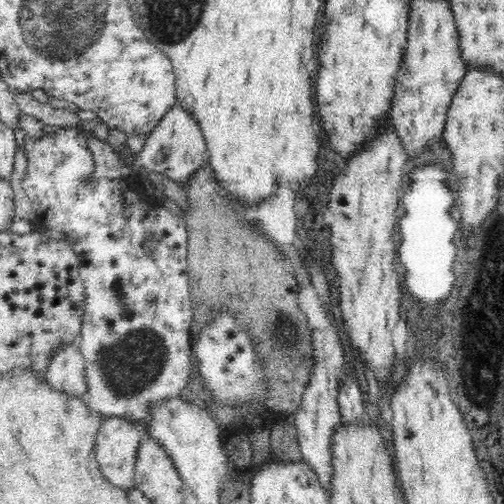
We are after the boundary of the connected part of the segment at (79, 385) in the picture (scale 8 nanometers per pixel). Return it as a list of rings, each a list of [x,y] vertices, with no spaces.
[[[74,342],[60,345],[55,353],[52,353],[45,378],[54,389],[70,397],[81,398],[87,392],[85,371],[85,359],[78,342]]]

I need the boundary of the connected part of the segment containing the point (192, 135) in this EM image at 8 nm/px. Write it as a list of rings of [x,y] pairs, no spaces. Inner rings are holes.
[[[176,104],[166,111],[154,130],[148,135],[142,150],[133,154],[132,164],[142,166],[146,170],[162,172],[182,185],[192,178],[195,170],[207,164],[206,154],[206,143],[198,121],[190,115],[190,111]]]

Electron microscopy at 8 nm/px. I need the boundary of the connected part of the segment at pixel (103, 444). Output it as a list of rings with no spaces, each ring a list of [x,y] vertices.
[[[126,417],[102,418],[95,444],[95,457],[108,482],[124,491],[127,491],[134,484],[135,461],[145,433],[142,423],[138,423],[138,421],[131,421]]]

